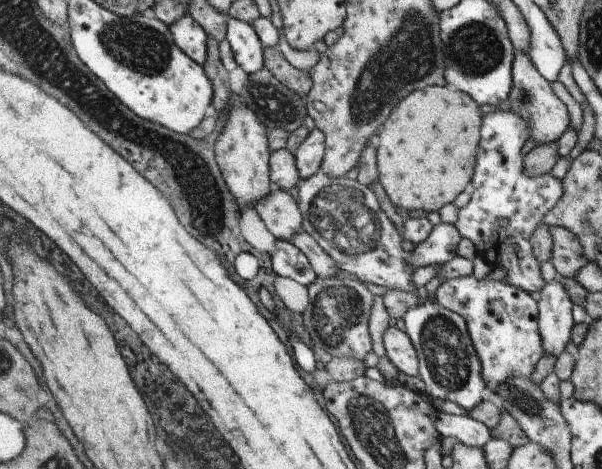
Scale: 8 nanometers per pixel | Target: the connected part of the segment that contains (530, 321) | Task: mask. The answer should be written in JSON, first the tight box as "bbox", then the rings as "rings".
{"bbox":[436,274,545,393],"rings":[[[471,274],[444,280],[436,295],[442,306],[460,313],[467,320],[488,389],[496,393],[507,380],[530,378],[534,374],[545,350],[539,331],[539,301],[528,291],[488,277],[478,279]]]}

